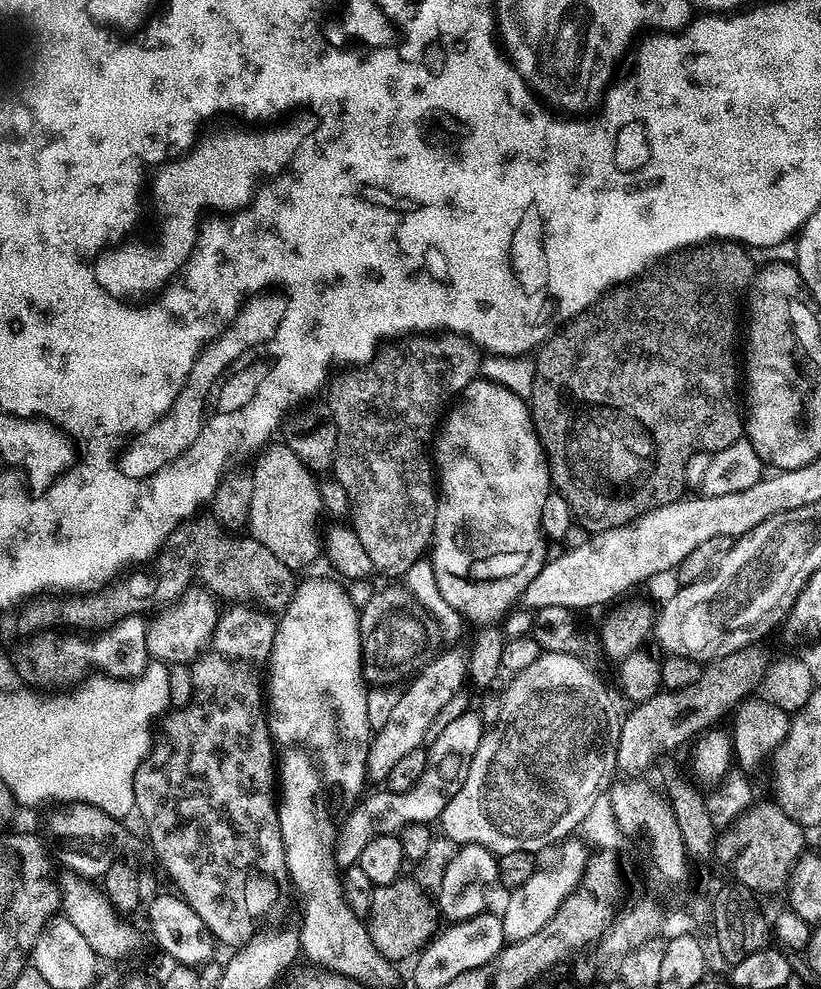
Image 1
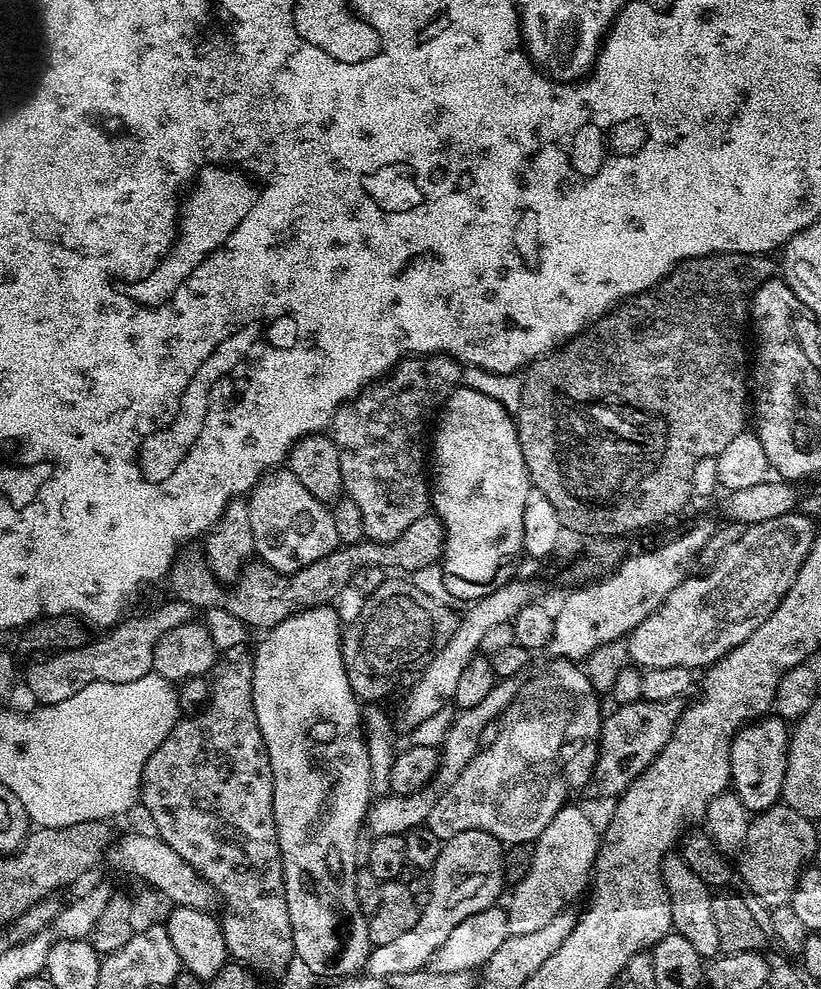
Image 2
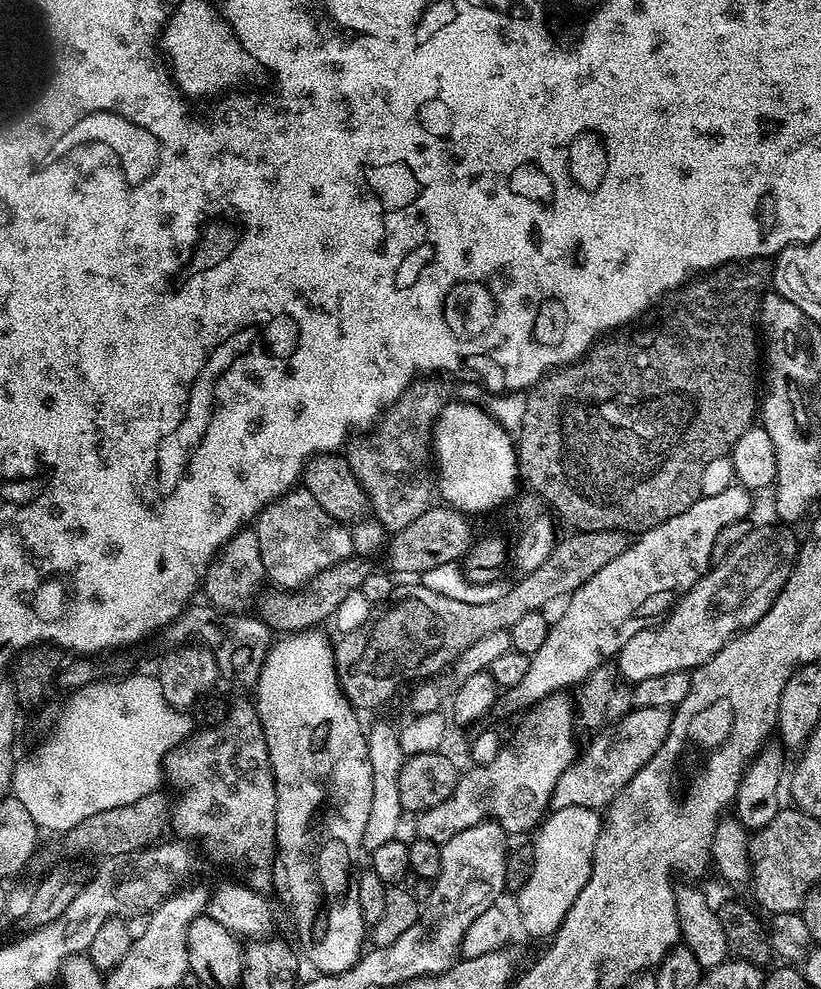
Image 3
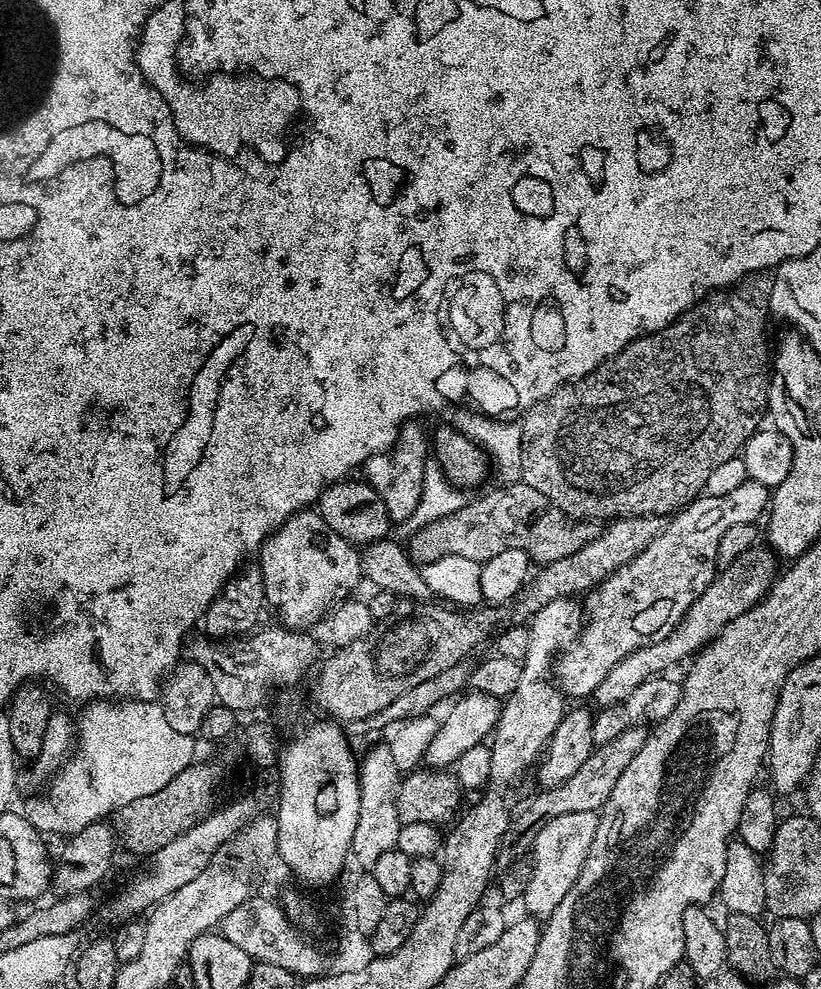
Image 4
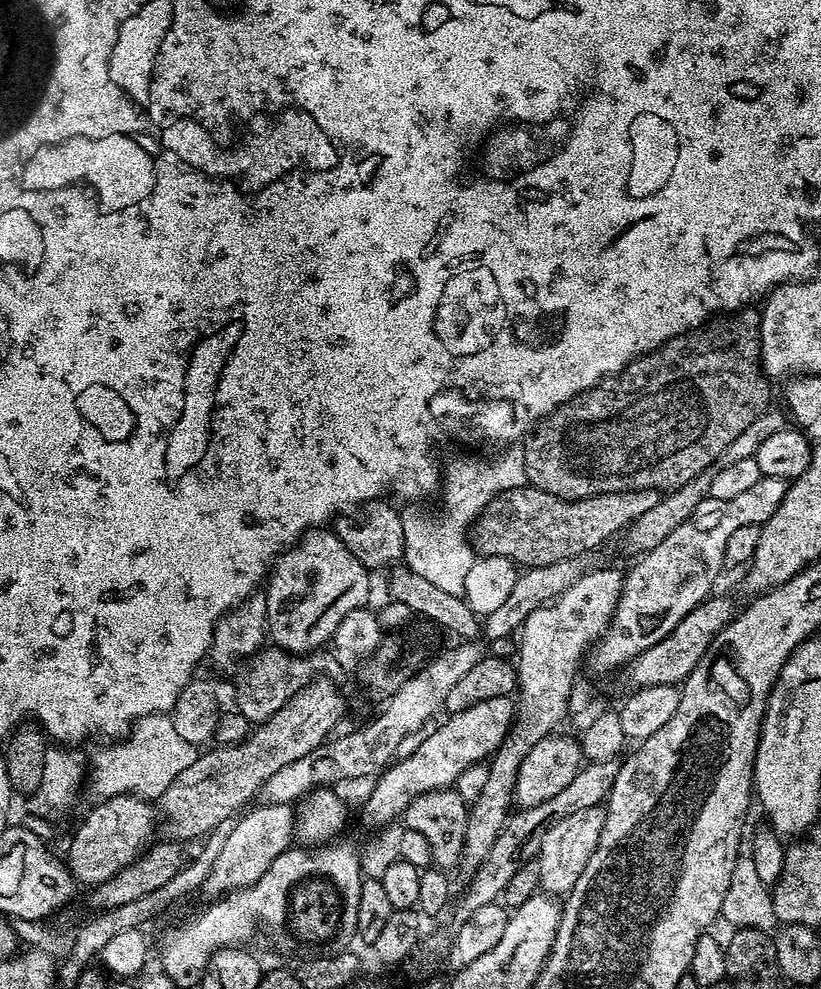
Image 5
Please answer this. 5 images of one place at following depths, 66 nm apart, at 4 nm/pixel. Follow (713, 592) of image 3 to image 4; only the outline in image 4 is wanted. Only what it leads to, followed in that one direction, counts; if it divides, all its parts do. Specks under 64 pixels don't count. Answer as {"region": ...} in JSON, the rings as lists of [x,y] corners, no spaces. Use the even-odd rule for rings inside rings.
{"region":[[[757,546],[746,550],[746,554],[742,554],[742,558],[738,558],[736,561],[730,562],[730,566],[719,569],[716,577],[710,582],[710,586],[706,586],[706,590],[692,603],[688,613],[680,619],[679,624],[664,639],[626,654],[626,658],[622,658],[622,662],[618,662],[618,666],[614,666],[614,670],[610,670],[610,674],[606,674],[606,678],[602,678],[598,690],[594,693],[597,705],[605,708],[623,704],[649,676],[667,673],[672,670],[668,668],[674,667],[675,664],[682,663],[681,665],[683,665],[689,658],[695,657],[696,653],[707,646],[726,625],[734,622],[734,618],[738,618],[738,614],[746,614],[746,610],[750,610],[763,600],[765,594],[772,588],[772,583],[776,581],[778,575],[776,563],[778,563],[778,557],[771,548]]]}

